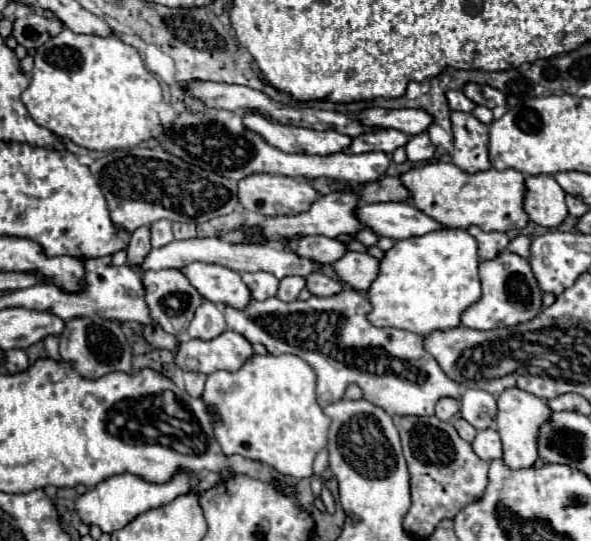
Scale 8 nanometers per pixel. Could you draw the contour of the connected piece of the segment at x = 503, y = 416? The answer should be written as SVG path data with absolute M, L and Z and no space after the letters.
M510 387L510 389L504 389L498 399L496 399L496 405L498 405L498 413L494 417L494 423L496 423L496 429L500 433L500 439L502 439L502 461L506 467L510 469L524 469L524 467L532 467L536 461L538 461L538 449L536 449L536 439L538 439L538 427L550 419L550 407L546 407L546 401L536 397L536 395L530 395L528 391L522 391L522 389L516 389L516 387Z

